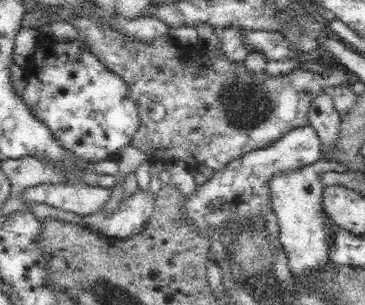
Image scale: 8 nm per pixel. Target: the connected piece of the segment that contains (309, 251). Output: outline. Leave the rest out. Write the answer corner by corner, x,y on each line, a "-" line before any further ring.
320,160
314,166
297,171
294,176
278,177
272,181
270,197
272,197
273,211
280,226
279,240
287,255
287,264
291,270
296,270
296,272
301,272
303,269
321,264
329,259
327,245
333,239
333,231
328,226
330,225
328,218
322,212
321,191
325,185
320,182
320,177
318,177
319,173
328,171
347,172
344,165
338,165
334,161

